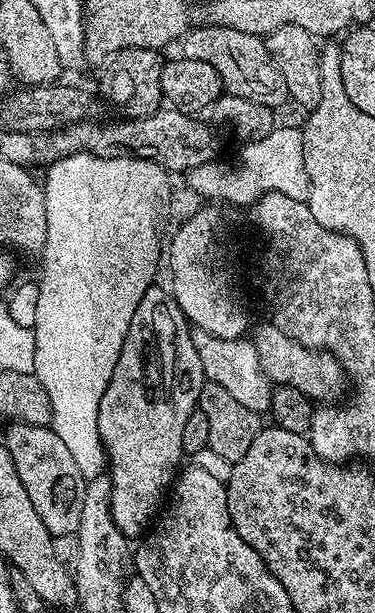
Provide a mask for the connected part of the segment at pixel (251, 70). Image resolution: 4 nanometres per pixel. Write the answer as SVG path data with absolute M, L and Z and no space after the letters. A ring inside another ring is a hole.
M200 24L200 29L192 28L181 38L182 56L189 59L201 59L201 63L209 63L213 71L221 79L224 90L233 96L264 104L265 107L278 110L278 105L288 104L287 88L281 71L277 71L277 63L267 50L267 42L257 35L249 35L249 31L235 31L233 27Z

